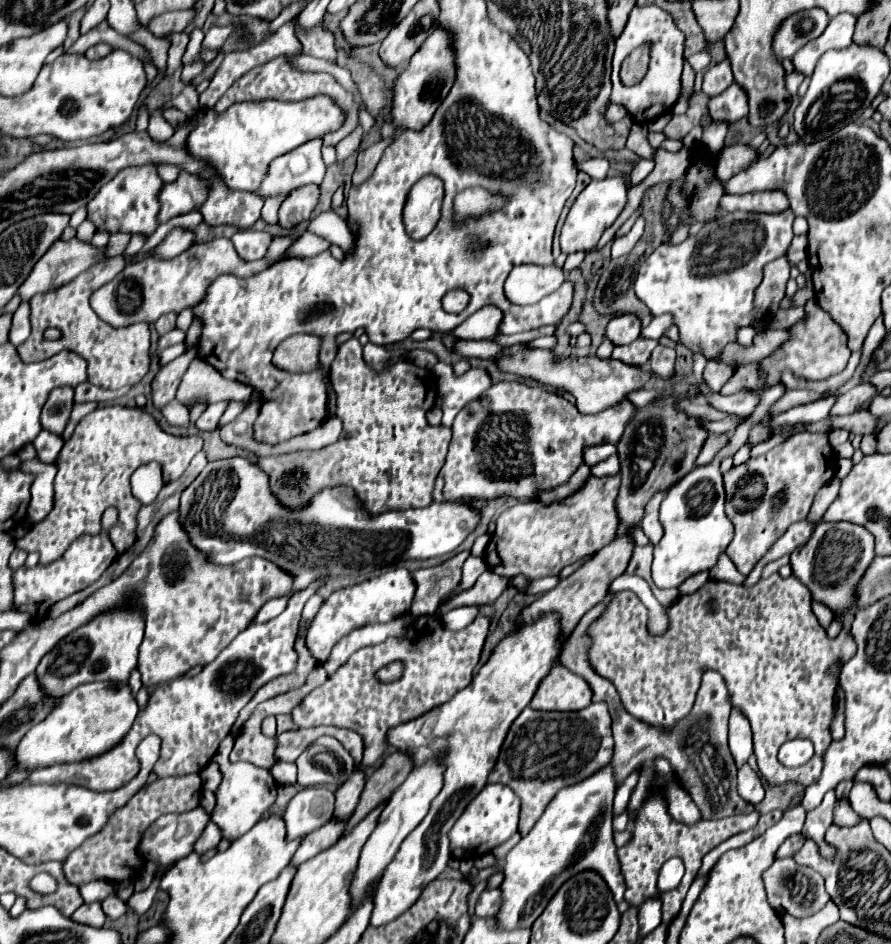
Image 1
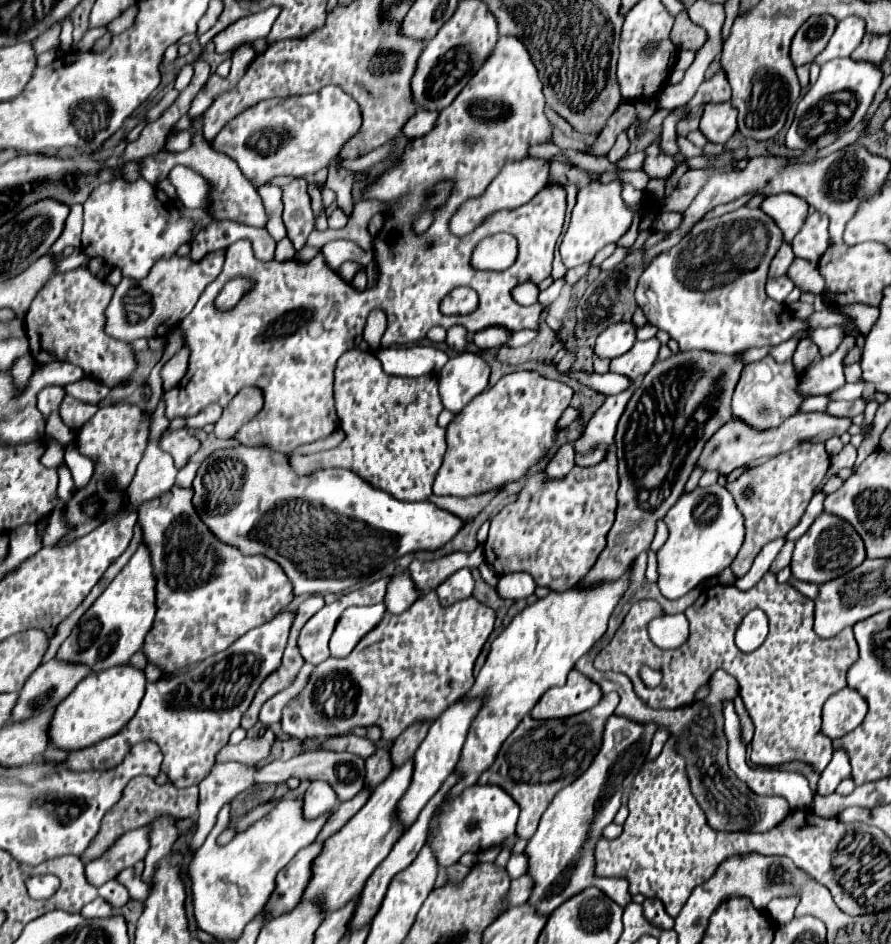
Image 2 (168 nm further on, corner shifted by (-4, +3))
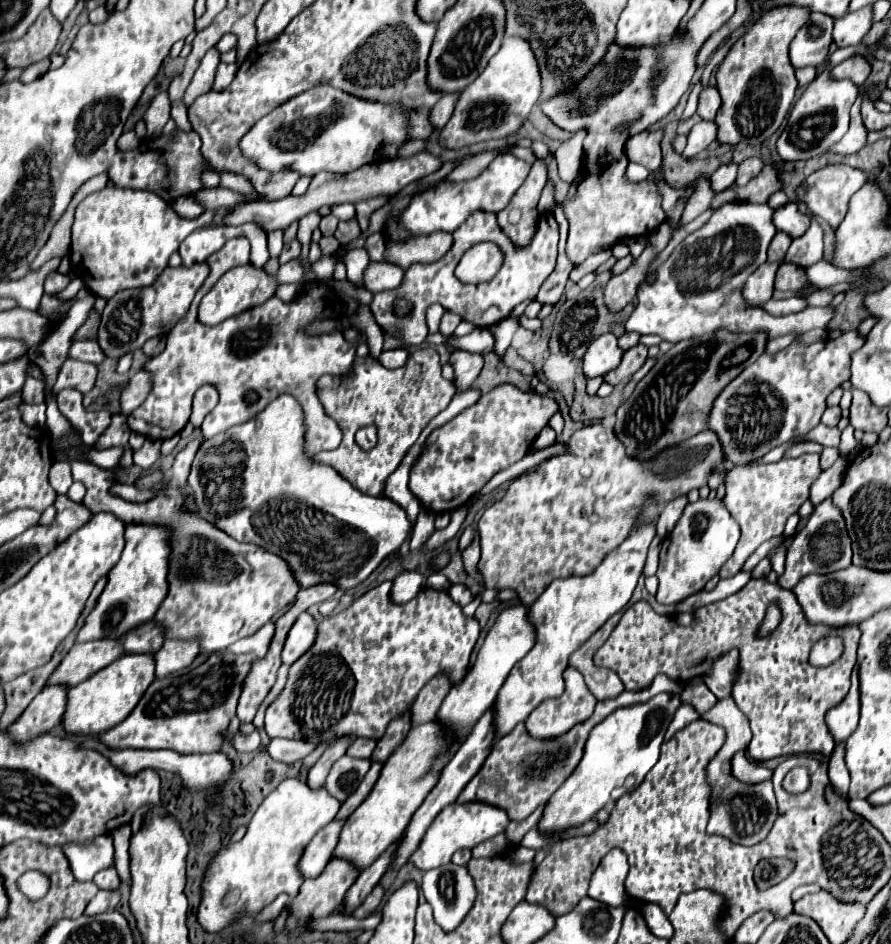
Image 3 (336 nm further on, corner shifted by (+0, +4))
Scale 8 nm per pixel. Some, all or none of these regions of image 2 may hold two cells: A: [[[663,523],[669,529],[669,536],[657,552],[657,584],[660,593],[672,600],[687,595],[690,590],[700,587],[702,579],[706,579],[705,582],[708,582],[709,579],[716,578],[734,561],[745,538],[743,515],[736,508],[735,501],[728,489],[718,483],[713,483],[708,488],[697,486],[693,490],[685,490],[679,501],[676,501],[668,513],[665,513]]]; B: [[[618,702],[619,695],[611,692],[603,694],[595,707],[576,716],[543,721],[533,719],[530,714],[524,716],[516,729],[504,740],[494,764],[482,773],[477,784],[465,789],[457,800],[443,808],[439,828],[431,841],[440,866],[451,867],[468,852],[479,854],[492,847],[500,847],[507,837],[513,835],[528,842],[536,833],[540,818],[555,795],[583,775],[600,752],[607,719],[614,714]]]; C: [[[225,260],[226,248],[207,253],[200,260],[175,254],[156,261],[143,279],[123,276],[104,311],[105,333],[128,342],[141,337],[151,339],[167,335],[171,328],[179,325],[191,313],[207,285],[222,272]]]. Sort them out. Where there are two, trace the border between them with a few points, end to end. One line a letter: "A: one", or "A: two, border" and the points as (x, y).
A: one
B: two, border (477, 784), (498, 784), (511, 796), (518, 806), (515, 834)
C: one

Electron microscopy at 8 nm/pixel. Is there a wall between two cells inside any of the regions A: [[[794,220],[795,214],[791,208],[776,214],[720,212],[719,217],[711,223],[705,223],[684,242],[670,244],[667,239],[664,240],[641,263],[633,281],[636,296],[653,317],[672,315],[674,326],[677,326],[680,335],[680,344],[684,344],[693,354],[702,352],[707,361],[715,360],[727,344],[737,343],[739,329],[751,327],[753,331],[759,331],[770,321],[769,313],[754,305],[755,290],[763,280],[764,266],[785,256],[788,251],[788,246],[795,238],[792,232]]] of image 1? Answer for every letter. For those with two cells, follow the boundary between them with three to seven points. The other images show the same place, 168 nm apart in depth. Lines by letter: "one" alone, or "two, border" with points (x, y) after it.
A: one

